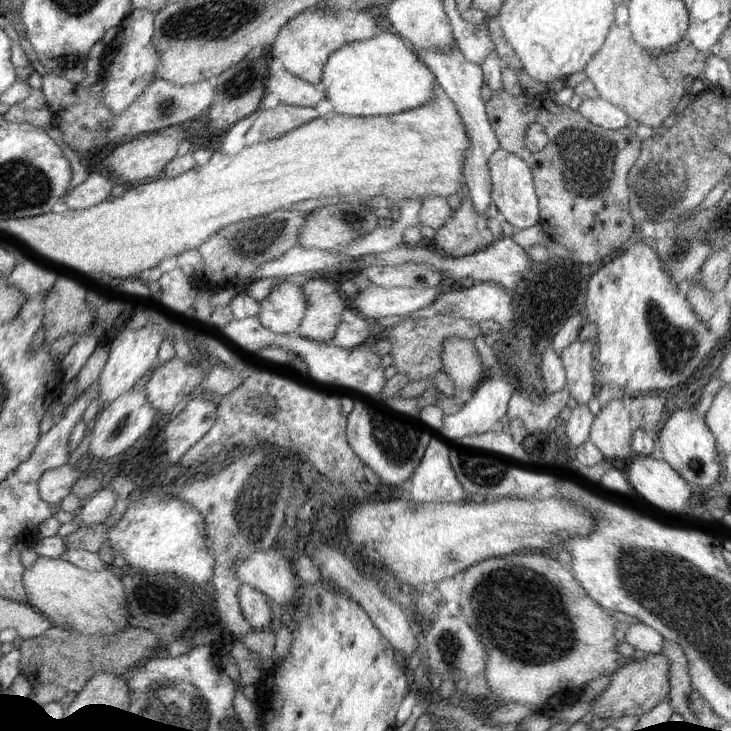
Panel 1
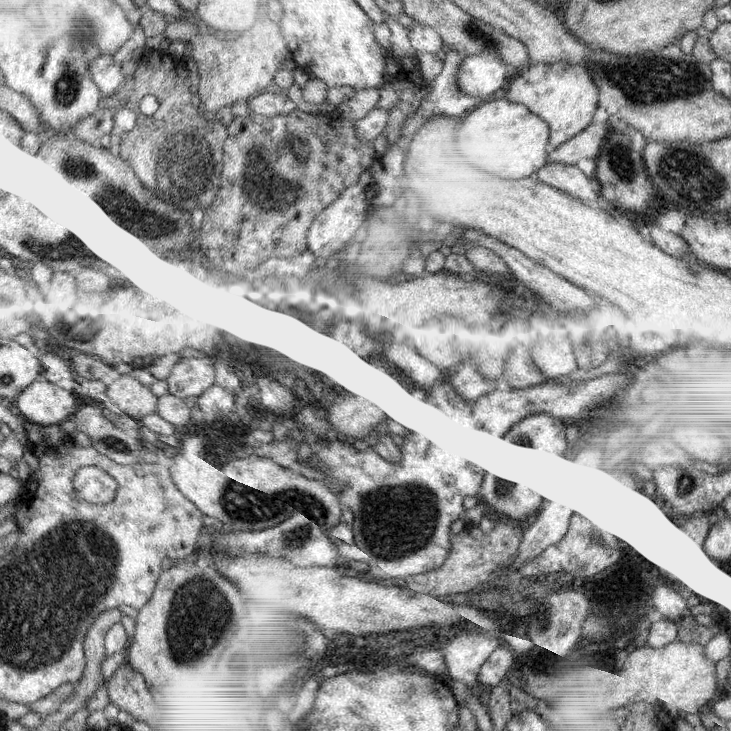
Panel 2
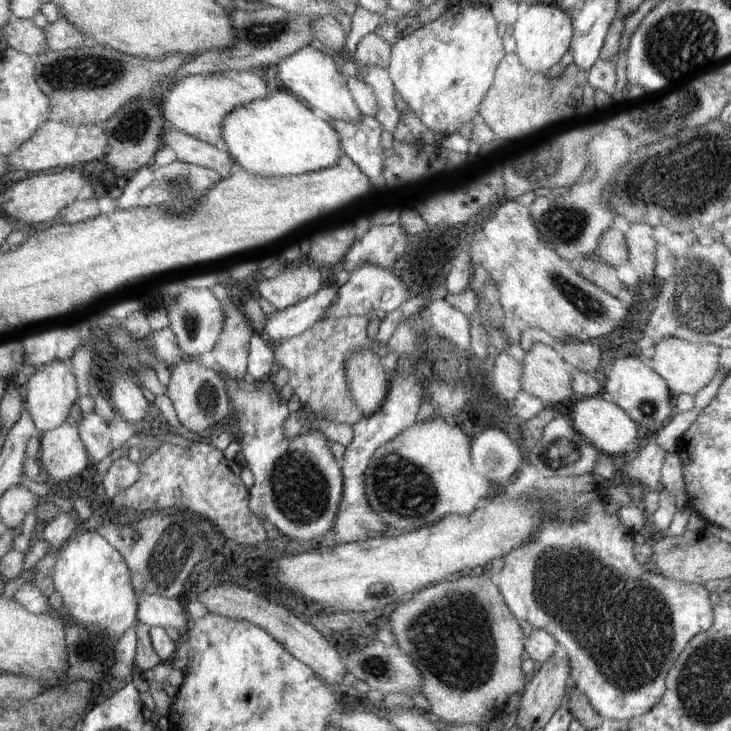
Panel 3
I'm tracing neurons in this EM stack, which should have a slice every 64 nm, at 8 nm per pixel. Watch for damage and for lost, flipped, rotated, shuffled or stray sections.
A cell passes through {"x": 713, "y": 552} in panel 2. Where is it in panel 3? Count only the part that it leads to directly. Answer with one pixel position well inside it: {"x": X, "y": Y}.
{"x": 17, "y": 503}

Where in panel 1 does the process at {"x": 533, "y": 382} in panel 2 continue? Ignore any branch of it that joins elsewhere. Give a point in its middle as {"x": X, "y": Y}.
{"x": 283, "y": 312}

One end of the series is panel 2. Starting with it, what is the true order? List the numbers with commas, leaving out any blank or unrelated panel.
2, 1, 3

